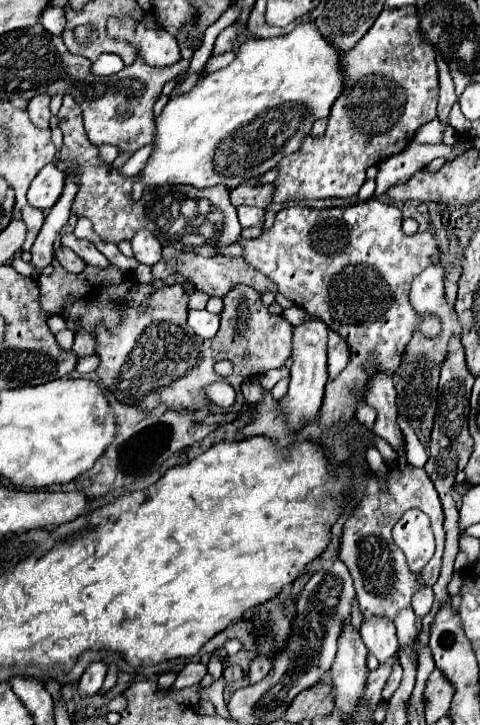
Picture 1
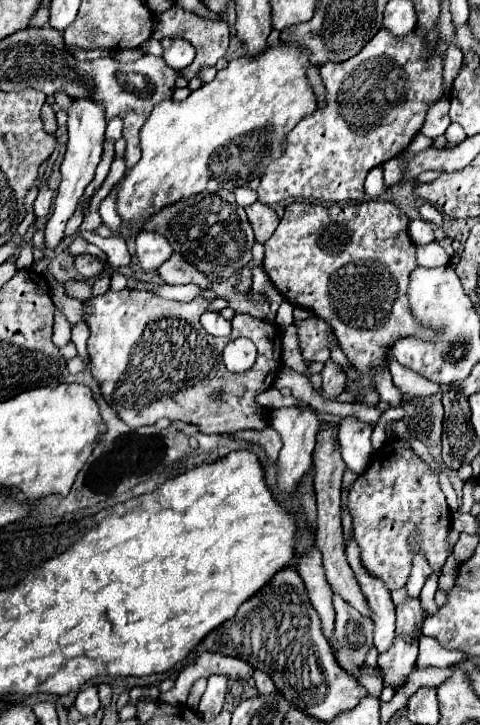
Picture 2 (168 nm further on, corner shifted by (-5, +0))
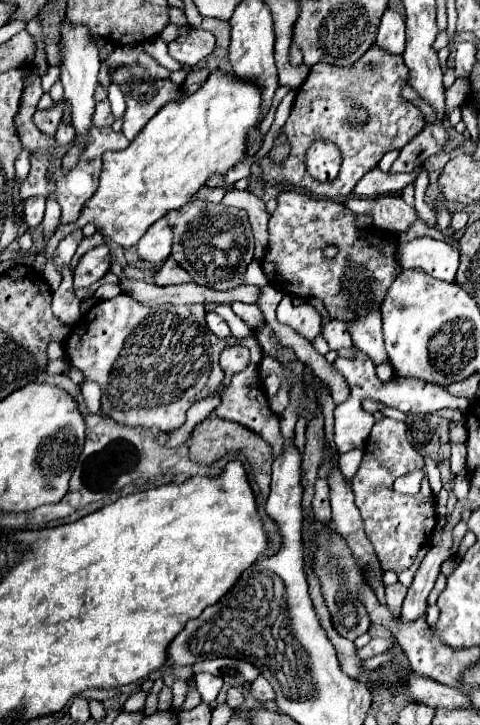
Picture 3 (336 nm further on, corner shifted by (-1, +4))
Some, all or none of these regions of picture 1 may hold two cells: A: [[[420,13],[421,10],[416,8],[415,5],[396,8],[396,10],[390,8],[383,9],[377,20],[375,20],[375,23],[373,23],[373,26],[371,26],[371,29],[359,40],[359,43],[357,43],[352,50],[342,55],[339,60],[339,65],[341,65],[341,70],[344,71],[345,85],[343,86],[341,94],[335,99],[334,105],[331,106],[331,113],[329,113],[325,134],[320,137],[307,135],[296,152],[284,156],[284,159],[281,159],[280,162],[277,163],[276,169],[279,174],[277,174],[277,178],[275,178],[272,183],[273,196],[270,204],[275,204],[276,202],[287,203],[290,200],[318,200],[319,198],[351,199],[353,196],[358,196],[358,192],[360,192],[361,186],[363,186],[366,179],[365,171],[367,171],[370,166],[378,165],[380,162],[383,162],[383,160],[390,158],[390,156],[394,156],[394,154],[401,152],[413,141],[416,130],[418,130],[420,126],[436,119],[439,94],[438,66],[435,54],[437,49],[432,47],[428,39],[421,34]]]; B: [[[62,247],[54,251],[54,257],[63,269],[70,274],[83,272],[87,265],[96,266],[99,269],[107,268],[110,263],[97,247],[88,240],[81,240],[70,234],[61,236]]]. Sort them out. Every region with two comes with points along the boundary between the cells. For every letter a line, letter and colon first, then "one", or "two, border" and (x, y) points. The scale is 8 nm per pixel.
A: one
B: two, border (62, 247), (69, 247), (88, 264)

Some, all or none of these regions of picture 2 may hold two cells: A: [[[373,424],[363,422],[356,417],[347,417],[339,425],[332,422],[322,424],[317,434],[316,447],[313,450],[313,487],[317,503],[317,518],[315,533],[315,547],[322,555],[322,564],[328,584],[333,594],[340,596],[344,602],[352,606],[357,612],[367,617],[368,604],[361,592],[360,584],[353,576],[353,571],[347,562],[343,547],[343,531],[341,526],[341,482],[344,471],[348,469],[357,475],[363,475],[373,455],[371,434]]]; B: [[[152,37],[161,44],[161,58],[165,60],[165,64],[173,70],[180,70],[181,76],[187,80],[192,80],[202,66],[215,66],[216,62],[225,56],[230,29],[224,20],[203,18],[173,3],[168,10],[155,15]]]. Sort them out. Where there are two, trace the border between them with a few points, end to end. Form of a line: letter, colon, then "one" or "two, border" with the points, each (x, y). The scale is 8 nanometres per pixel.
A: two, border (339, 425), (337, 440), (341, 458), (347, 466)
B: two, border (159, 41), (163, 37), (181, 37), (191, 44), (194, 57), (188, 66), (180, 70)

